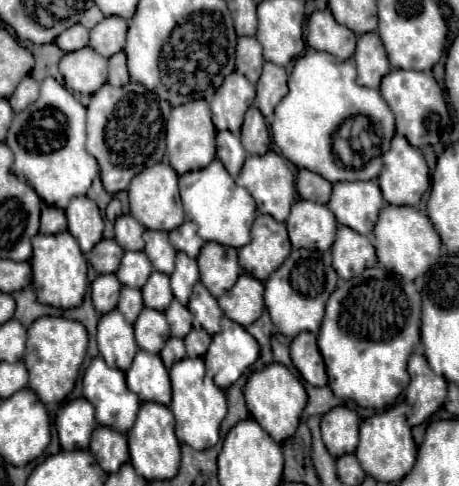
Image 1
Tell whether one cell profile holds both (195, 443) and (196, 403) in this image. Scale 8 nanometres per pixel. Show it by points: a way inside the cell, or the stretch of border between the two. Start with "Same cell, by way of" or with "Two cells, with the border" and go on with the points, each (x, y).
Same cell, by way of (195, 423)

